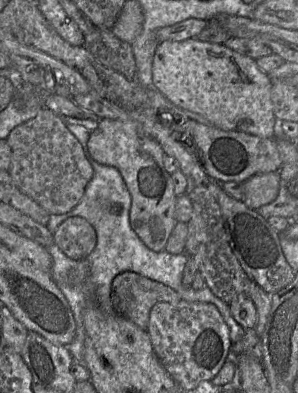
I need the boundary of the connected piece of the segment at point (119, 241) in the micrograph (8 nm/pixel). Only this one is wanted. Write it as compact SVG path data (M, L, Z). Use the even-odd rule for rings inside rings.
M85 152L85 158L93 169L93 176L87 183L80 202L65 214L49 215L46 227L53 234L57 227L70 217L81 217L93 227L96 244L86 257L90 266L90 281L93 284L93 303L103 311L114 313L108 292L112 281L116 275L122 272L133 272L172 288L178 293L181 300L213 304L229 328L231 342L234 344L240 341L244 336L245 329L233 319L228 304L216 297L206 286L200 290L193 290L191 287L186 288L182 285L182 274L187 263L186 254L174 255L165 250L153 252L141 242L132 230L129 223L131 196L120 173L113 167L96 163L88 152Z

